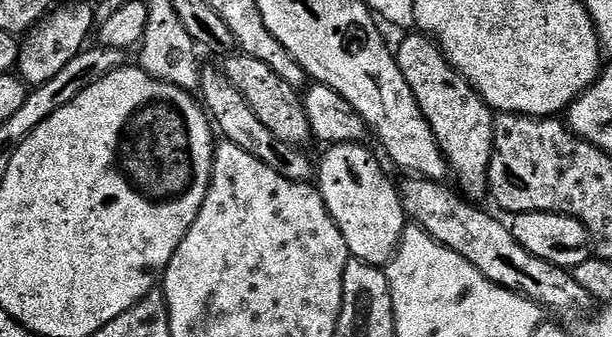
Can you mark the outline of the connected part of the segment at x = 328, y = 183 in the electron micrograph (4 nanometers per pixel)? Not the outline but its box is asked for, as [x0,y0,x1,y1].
[317,143,409,266]

